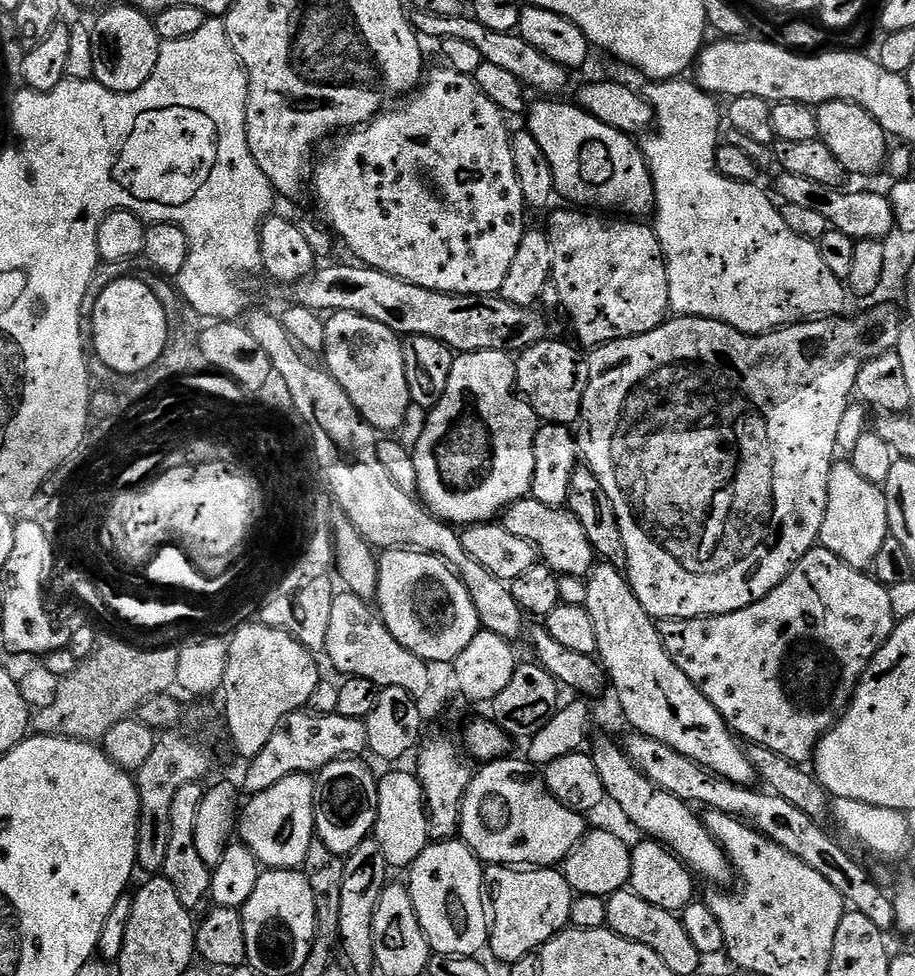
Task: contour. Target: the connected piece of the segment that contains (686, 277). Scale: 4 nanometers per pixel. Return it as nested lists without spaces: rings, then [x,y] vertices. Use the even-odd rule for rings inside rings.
[[[688,78],[648,82],[645,83],[645,85],[645,88],[642,88],[642,94],[650,102],[650,106],[656,111],[658,127],[655,130],[649,131],[647,135],[643,137],[642,151],[644,154],[644,161],[648,163],[648,169],[650,170],[650,174],[652,175],[652,181],[654,182],[654,194],[656,195],[656,207],[654,209],[654,217],[656,216],[656,220],[654,219],[654,227],[656,229],[656,237],[658,238],[658,242],[660,243],[662,250],[664,251],[664,261],[666,262],[666,266],[668,267],[668,285],[670,286],[670,298],[668,299],[669,309],[671,309],[671,311],[675,313],[676,316],[697,316],[698,318],[706,318],[707,320],[717,320],[718,322],[722,322],[723,324],[734,326],[734,330],[745,332],[746,334],[750,334],[751,336],[762,336],[766,332],[775,332],[776,329],[786,328],[789,324],[803,324],[805,320],[819,320],[821,318],[839,317],[841,313],[843,313],[840,311],[843,310],[844,303],[847,302],[848,298],[850,299],[850,296],[846,291],[845,281],[838,279],[838,277],[836,277],[834,274],[830,274],[830,270],[829,268],[827,268],[826,262],[822,262],[822,254],[820,253],[819,243],[817,243],[817,241],[815,240],[807,240],[806,238],[802,238],[798,234],[794,234],[794,230],[790,230],[790,226],[786,226],[786,218],[782,218],[782,214],[780,213],[780,208],[778,207],[777,201],[773,199],[771,195],[769,195],[770,197],[768,197],[767,194],[764,193],[762,189],[760,189],[760,186],[757,186],[756,184],[743,184],[742,182],[734,182],[730,178],[723,176],[722,173],[720,173],[720,171],[718,170],[718,166],[716,165],[716,150],[722,143],[722,132],[720,136],[720,120],[722,124],[722,108],[719,108],[719,106],[716,105],[716,102],[718,102],[717,97],[715,95],[708,95],[708,93],[704,92],[697,83]]]

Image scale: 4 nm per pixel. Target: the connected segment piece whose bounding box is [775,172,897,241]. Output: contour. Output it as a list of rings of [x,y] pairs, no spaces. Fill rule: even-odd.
[[[784,172],[776,180],[775,195],[784,204],[803,206],[823,214],[826,222],[835,231],[846,234],[854,241],[884,241],[897,229],[896,215],[892,209],[892,201],[880,192],[844,192],[843,187],[822,186],[822,182],[810,182],[810,178],[802,178],[793,172]]]

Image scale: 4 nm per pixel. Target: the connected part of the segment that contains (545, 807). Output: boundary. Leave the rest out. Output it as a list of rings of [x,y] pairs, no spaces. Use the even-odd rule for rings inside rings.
[[[527,759],[489,760],[484,768],[475,773],[466,790],[466,798],[462,802],[460,815],[459,839],[472,848],[472,853],[488,866],[535,866],[537,868],[551,868],[563,865],[572,851],[584,839],[584,833],[589,831],[581,813],[570,810],[554,798],[544,784],[537,765]]]

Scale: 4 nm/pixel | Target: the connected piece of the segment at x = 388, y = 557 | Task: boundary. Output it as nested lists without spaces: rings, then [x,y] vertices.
[[[410,548],[381,551],[374,600],[378,605],[378,615],[390,634],[394,634],[394,638],[398,638],[410,654],[428,661],[432,666],[451,665],[482,630],[478,606],[474,606],[470,590],[466,590],[456,571],[441,556],[429,552],[417,552]]]

